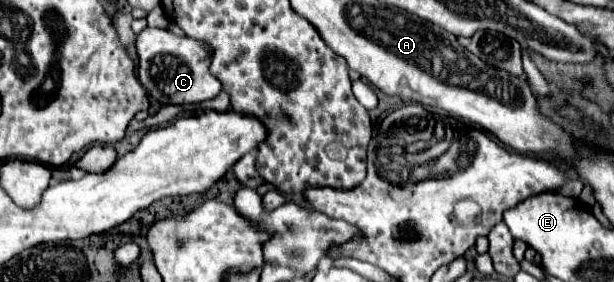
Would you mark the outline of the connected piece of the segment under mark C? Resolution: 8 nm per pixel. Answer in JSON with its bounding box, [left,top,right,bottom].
[137,28,221,104]

